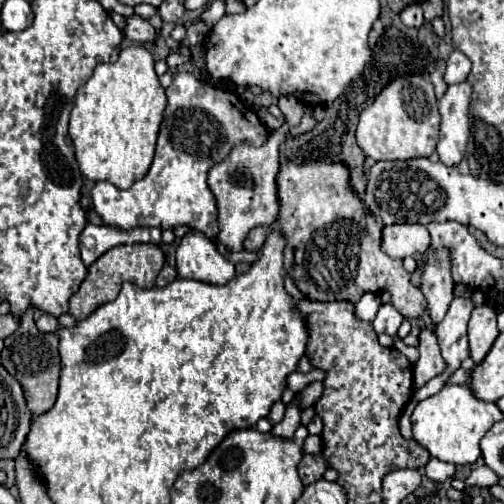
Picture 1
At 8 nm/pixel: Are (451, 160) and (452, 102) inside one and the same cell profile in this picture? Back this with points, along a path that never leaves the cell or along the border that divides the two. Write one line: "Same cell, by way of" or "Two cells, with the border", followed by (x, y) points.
Same cell, by way of (455, 114)

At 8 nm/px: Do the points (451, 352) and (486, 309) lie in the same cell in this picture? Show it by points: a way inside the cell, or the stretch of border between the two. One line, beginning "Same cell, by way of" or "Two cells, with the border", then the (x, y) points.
Two cells, with the border (470, 357), (470, 345), (468, 340), (467, 329), (468, 322), (470, 321), (472, 315), (472, 310), (474, 310), (475, 307)

